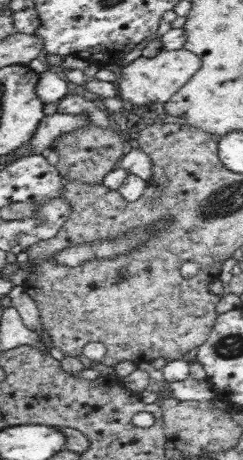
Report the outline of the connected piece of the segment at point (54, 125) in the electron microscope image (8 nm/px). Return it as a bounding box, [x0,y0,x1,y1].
[17,113,88,155]

